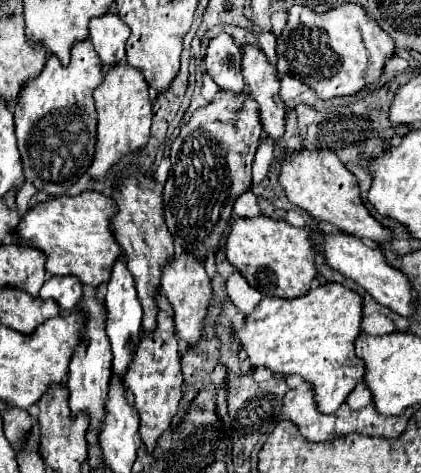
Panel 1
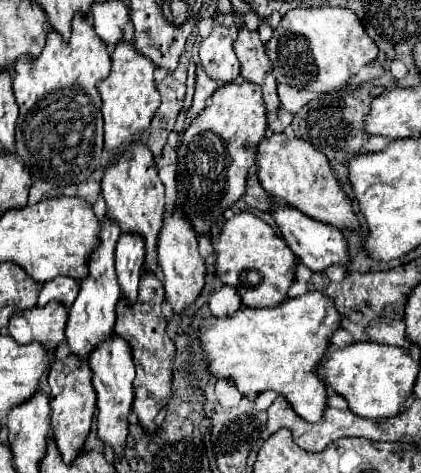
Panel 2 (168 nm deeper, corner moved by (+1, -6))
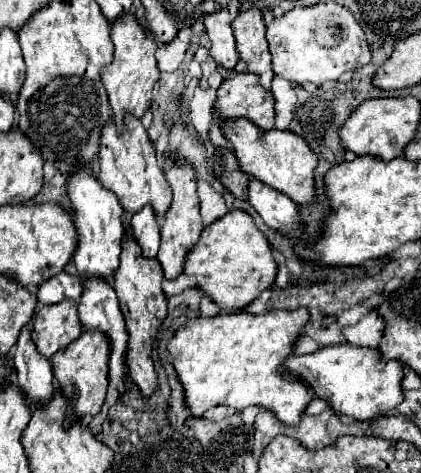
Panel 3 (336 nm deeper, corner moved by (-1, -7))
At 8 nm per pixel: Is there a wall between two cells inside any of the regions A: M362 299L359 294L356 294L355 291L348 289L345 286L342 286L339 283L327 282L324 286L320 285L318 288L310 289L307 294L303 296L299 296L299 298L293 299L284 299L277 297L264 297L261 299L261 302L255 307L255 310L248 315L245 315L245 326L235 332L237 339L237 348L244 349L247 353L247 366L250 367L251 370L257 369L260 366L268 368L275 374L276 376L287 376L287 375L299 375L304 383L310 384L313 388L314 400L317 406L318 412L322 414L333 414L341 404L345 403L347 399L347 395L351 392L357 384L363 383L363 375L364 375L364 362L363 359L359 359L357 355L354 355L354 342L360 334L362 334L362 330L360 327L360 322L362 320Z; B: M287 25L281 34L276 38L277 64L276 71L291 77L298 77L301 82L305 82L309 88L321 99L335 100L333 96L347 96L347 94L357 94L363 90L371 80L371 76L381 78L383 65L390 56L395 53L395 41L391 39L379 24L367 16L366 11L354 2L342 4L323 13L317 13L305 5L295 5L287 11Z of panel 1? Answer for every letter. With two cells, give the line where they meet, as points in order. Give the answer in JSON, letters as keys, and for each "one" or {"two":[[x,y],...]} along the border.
{"A":"one","B":"one"}

